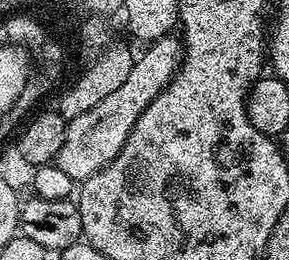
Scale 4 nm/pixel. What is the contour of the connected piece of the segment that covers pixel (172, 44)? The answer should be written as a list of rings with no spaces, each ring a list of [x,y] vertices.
[[[170,36],[160,38],[157,42],[148,43],[145,55],[138,57],[131,68],[131,76],[123,80],[120,88],[115,88],[111,96],[106,96],[95,104],[88,112],[83,112],[83,116],[75,116],[68,119],[63,136],[63,148],[59,148],[55,159],[55,165],[63,168],[67,176],[71,176],[74,184],[85,182],[91,176],[95,176],[127,144],[127,136],[131,136],[131,128],[143,116],[147,104],[167,88],[167,84],[173,79],[178,66],[181,64],[183,57],[183,42],[180,37]]]

